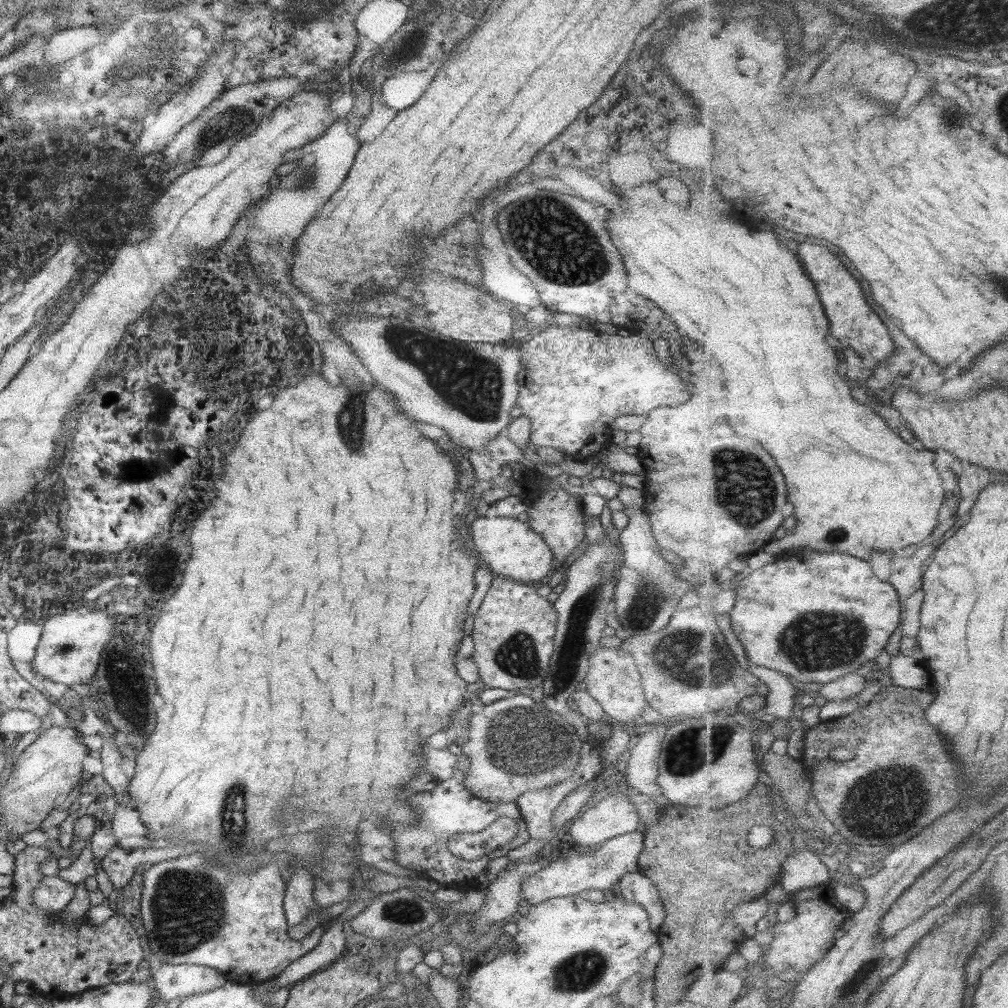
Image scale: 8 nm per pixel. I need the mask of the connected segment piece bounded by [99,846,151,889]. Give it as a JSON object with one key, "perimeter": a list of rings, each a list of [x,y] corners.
{"perimeter":[[[113,846],[103,856],[99,866],[109,879],[112,888],[121,889],[123,886],[127,886],[138,866],[141,867],[141,864],[148,863],[149,858],[151,858],[149,852],[151,850],[142,848],[125,852],[125,850]]]}

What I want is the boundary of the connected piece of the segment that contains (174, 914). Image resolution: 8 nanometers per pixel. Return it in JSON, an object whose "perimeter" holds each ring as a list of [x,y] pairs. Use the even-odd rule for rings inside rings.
{"perimeter":[[[191,854],[152,864],[149,869],[142,870],[139,910],[152,959],[157,958],[157,962],[169,965],[197,964],[214,969],[237,984],[258,984],[277,977],[289,964],[315,948],[327,926],[317,925],[303,939],[287,936],[288,927],[282,909],[286,886],[274,859],[275,855],[270,857],[267,865],[251,872],[229,872],[226,868],[215,868],[215,862],[211,864],[211,860],[207,864],[199,854]]]}

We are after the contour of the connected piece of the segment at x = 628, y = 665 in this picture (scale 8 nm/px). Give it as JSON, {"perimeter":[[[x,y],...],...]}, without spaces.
{"perimeter":[[[619,647],[615,648],[600,648],[589,657],[589,668],[587,674],[582,680],[585,685],[585,692],[601,707],[602,712],[608,718],[615,718],[621,720],[620,724],[623,726],[630,726],[627,720],[631,720],[633,716],[641,716],[643,708],[647,706],[646,699],[642,691],[642,682],[637,667],[635,666],[633,657]]]}

